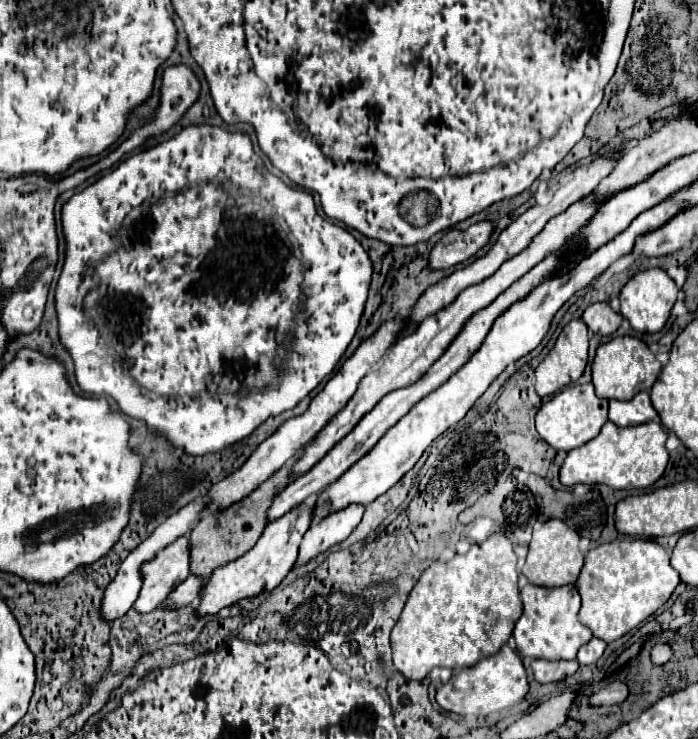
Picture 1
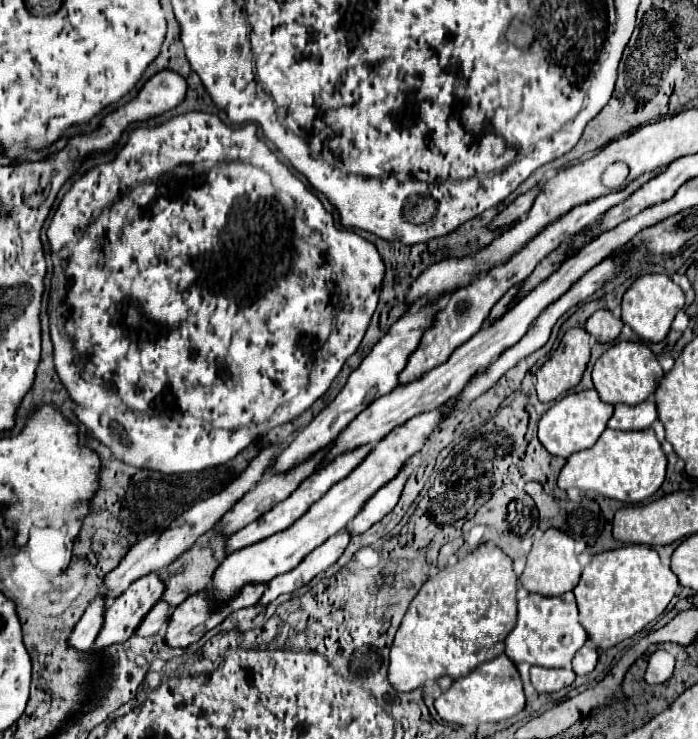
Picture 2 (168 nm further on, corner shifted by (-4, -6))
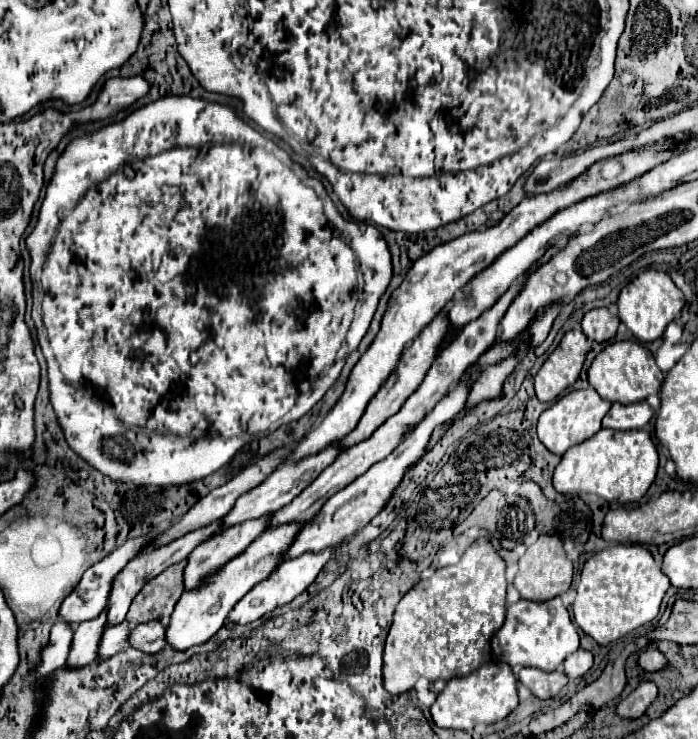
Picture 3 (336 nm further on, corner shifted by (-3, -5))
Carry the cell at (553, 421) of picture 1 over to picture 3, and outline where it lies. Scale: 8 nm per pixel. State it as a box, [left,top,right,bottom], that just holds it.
[538,388,610,456]

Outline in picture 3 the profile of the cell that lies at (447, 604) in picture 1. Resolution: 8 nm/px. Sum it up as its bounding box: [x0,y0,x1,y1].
[382,538,506,694]

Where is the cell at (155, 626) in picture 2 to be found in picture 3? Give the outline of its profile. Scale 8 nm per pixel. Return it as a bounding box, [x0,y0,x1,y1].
[94,622,132,662]

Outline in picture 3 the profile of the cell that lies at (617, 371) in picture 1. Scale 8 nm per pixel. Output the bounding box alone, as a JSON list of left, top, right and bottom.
[588,340,664,404]

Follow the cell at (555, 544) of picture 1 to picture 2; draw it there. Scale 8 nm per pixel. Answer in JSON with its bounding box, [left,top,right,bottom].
[519,529,581,597]

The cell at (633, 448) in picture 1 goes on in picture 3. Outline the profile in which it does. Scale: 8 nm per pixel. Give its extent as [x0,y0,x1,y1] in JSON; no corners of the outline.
[554,430,658,504]

